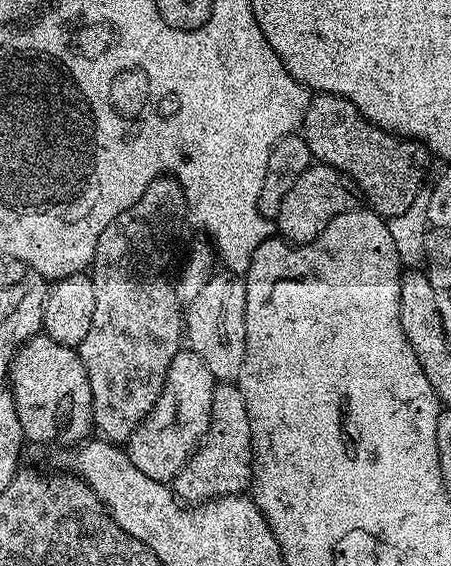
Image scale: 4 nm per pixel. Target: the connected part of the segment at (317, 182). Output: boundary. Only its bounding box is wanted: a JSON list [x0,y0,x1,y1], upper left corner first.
[277,164,360,244]

